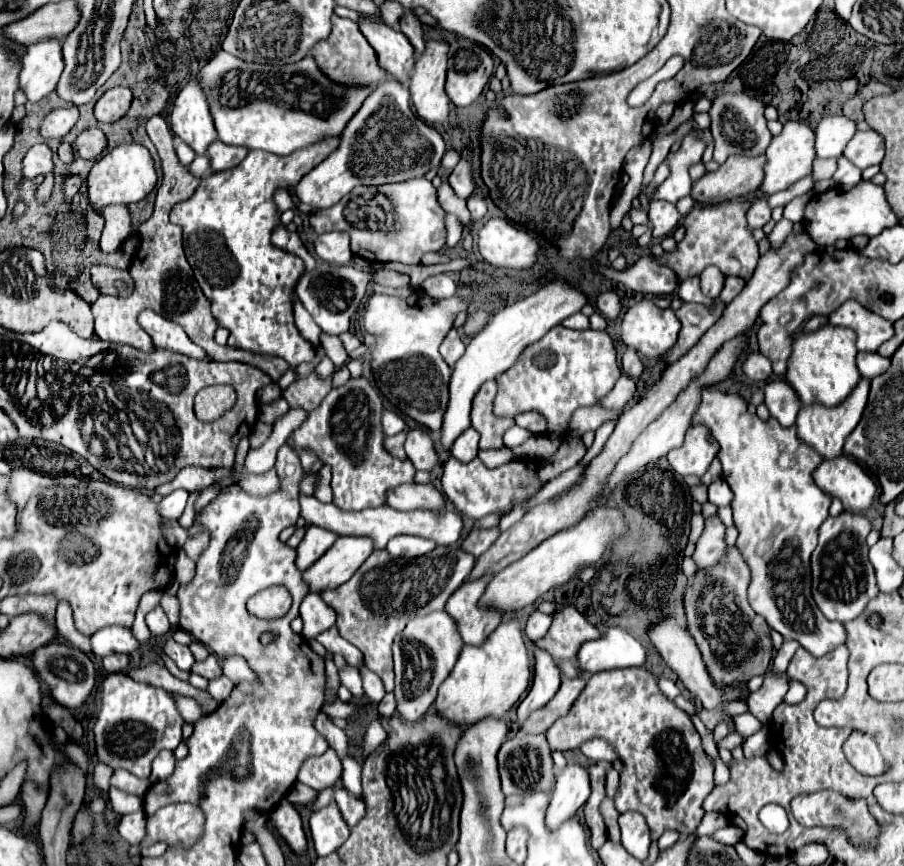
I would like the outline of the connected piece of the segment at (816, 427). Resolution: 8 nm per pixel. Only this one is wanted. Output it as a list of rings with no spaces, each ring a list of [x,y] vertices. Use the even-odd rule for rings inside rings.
[[[862,378],[856,386],[856,390],[850,394],[850,398],[846,398],[846,402],[842,402],[842,406],[836,406],[834,410],[826,410],[826,406],[804,406],[798,414],[796,420],[796,428],[798,428],[798,438],[800,442],[804,442],[806,446],[814,448],[822,458],[830,460],[830,458],[838,458],[842,456],[842,448],[846,438],[852,434],[854,426],[858,426],[862,412],[866,408],[866,398],[868,398],[868,390],[870,390],[870,382],[866,378]]]

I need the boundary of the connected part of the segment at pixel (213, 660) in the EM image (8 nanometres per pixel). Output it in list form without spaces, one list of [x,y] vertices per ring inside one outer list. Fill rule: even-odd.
[[[210,654],[204,662],[194,662],[194,674],[200,674],[204,676],[206,680],[214,680],[214,678],[220,678],[222,676],[222,668],[220,668],[220,660]]]

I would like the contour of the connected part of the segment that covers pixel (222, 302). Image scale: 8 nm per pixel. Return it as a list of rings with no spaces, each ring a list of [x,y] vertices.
[[[330,136],[322,138],[316,144],[304,146],[290,156],[276,156],[262,150],[248,152],[244,162],[236,168],[222,170],[204,178],[192,198],[180,202],[170,212],[170,222],[182,226],[184,230],[184,252],[204,296],[210,302],[212,316],[220,328],[230,330],[228,344],[254,354],[284,358],[290,368],[296,368],[302,362],[312,362],[316,358],[316,350],[298,332],[292,312],[292,288],[304,272],[304,262],[290,252],[282,252],[270,242],[272,230],[276,230],[280,224],[280,210],[274,202],[274,192],[278,188],[294,188],[336,148],[338,146],[334,146],[334,136]]]

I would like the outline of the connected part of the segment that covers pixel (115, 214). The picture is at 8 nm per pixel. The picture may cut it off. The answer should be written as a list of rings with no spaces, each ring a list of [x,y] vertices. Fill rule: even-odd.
[[[106,206],[102,208],[102,216],[106,220],[106,226],[102,232],[100,248],[102,252],[114,252],[124,244],[124,240],[130,234],[128,208],[126,206],[110,206],[110,208]]]

